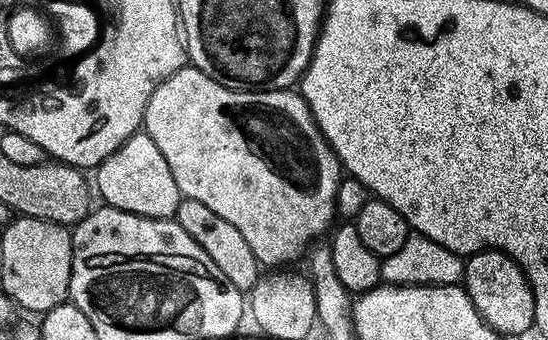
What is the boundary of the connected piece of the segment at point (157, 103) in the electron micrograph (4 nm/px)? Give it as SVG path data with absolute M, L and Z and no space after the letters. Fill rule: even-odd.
M183 67L170 74L150 95L145 107L142 129L150 139L154 139L154 143L158 143L158 151L162 151L162 159L166 159L166 163L170 163L170 175L174 175L174 183L178 183L181 194L187 200L197 201L210 207L210 211L214 211L214 215L222 215L222 219L226 219L226 223L238 227L242 239L246 239L246 243L250 243L250 251L254 251L256 260L260 262L261 266L280 267L285 264L283 261L296 261L299 257L301 260L313 242L323 238L320 236L324 232L324 236L329 232L336 217L336 192L338 183L342 179L342 166L331 145L320 134L320 128L317 127L316 120L312 118L310 107L295 88L233 87L231 84L214 80L200 69Z

